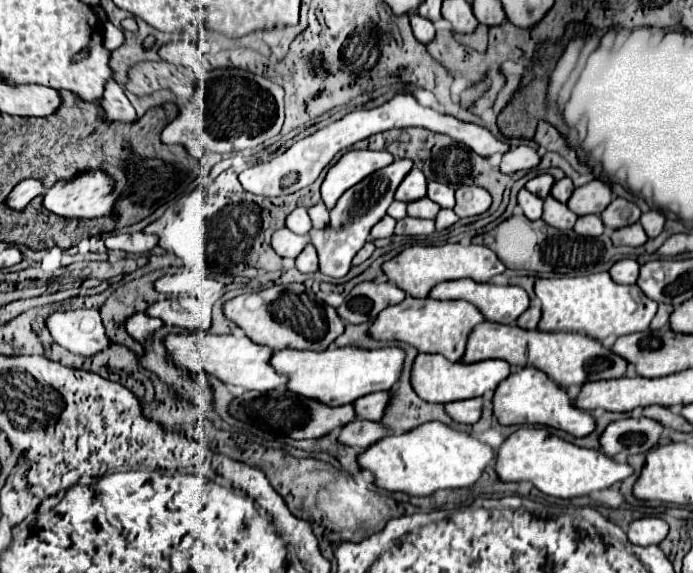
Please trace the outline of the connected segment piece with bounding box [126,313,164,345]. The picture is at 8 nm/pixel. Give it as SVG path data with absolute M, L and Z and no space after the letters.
M136 313L136 315L132 315L132 317L128 319L128 323L126 323L128 333L130 333L138 343L142 343L142 345L146 345L148 339L150 339L150 335L152 335L154 331L158 331L160 327L164 327L164 323L162 323L160 319L148 317L146 313Z

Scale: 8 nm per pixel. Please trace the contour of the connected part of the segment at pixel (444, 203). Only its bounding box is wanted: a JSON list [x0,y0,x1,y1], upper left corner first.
[428,181,456,209]

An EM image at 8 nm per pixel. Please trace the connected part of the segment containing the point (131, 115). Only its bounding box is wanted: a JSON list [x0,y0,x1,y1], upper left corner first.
[104,81,136,121]

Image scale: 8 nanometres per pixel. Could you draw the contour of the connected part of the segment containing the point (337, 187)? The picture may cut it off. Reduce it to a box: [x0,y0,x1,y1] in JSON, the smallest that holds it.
[322,151,394,209]

